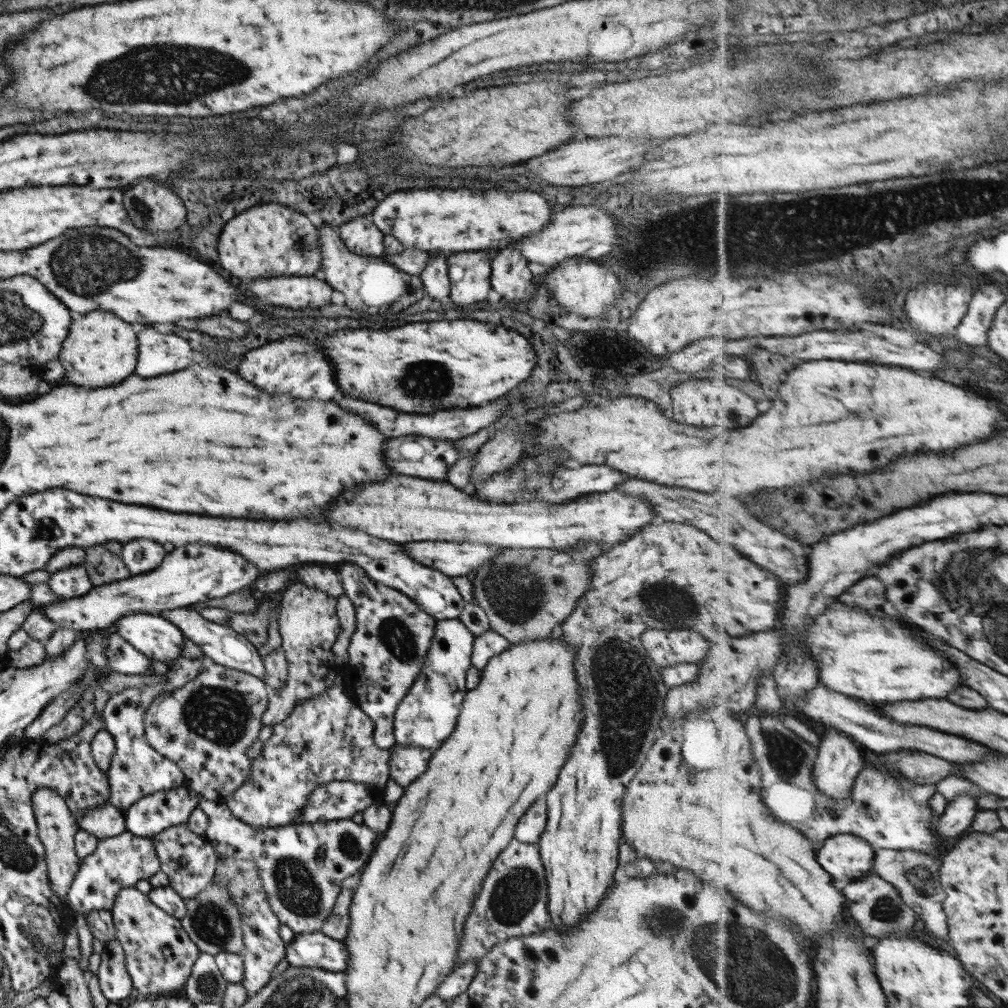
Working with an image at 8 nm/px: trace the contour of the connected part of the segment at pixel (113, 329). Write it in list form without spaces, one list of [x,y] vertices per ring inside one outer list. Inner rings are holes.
[[[91,310],[87,314],[74,316],[56,358],[64,368],[62,383],[103,388],[121,382],[134,372],[138,351],[136,335],[136,328],[131,323],[123,322],[110,312]]]

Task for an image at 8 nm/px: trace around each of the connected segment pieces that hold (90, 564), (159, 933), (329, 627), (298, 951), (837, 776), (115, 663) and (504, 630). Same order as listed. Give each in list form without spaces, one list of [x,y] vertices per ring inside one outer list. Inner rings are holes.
[[[87,546],[84,548],[84,552],[82,567],[86,570],[89,582],[93,587],[120,581],[131,576],[120,557],[107,551],[105,546]]]
[[[135,886],[117,892],[110,913],[115,939],[124,952],[124,964],[133,989],[141,998],[183,995],[183,987],[200,950],[183,930],[178,918],[169,916]]]
[[[293,583],[281,591],[281,600],[278,604],[279,632],[287,669],[287,678],[281,690],[274,692],[271,689],[268,695],[268,703],[263,716],[261,726],[272,726],[285,720],[291,709],[303,699],[315,696],[324,691],[336,676],[336,666],[331,652],[331,647],[339,634],[339,620],[336,614],[336,598],[328,594],[307,588],[303,583]]]
[[[315,931],[296,934],[294,939],[284,946],[284,958],[291,967],[317,967],[330,972],[343,972],[347,967],[348,954],[342,941],[333,940],[321,931]]]
[[[831,727],[821,739],[819,751],[814,770],[816,785],[830,798],[848,798],[865,764],[859,748],[847,732]]]
[[[115,632],[106,638],[104,655],[108,667],[113,673],[128,675],[153,674],[150,670],[150,664],[152,663],[150,658],[143,656]]]
[[[575,546],[575,550],[568,551],[504,548],[499,556],[480,564],[469,579],[474,602],[487,616],[490,630],[511,644],[547,638],[551,628],[569,616],[577,598],[588,589],[590,568],[585,566],[594,556],[585,554],[583,550],[587,548]],[[555,554],[565,554],[569,560],[555,566]]]

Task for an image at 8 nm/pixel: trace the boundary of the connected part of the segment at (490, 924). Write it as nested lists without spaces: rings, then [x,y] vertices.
[[[511,840],[495,858],[495,864],[481,882],[479,896],[473,902],[473,912],[465,918],[455,966],[478,960],[499,940],[541,932],[550,920],[546,909],[547,897],[545,873],[537,849],[532,844]]]

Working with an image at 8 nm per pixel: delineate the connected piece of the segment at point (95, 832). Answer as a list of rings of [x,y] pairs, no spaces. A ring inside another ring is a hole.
[[[109,802],[86,808],[84,812],[78,814],[76,823],[79,829],[98,839],[117,836],[126,831],[124,810],[118,809]]]

